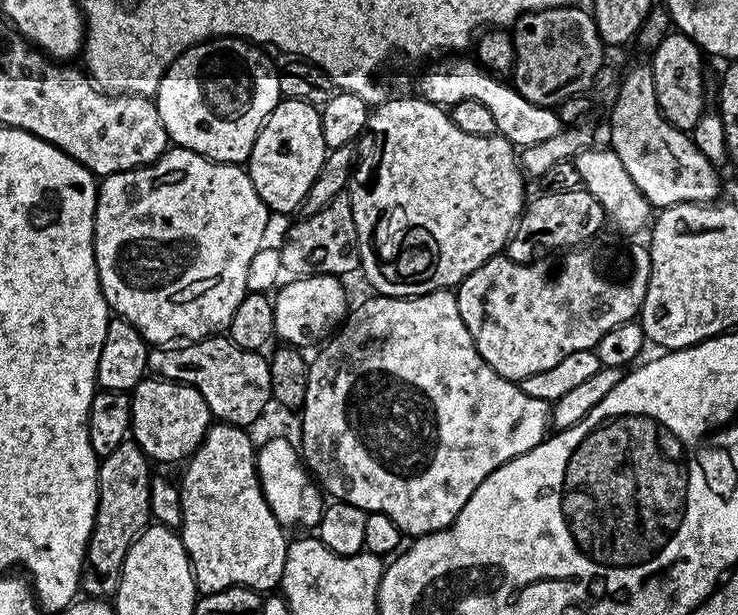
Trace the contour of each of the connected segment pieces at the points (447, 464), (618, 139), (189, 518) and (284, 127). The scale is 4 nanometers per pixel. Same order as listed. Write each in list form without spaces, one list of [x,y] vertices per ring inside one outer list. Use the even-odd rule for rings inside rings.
[[[441,290],[421,296],[372,294],[369,297],[369,300],[362,301],[357,308],[355,305],[349,311],[335,335],[319,349],[321,352],[316,357],[311,357],[308,364],[308,385],[302,407],[304,421],[300,424],[300,442],[298,441],[302,449],[302,460],[307,471],[315,477],[319,487],[328,496],[330,494],[337,501],[358,506],[366,513],[386,514],[405,537],[429,536],[431,532],[440,532],[455,522],[456,515],[462,506],[466,506],[470,494],[474,494],[477,486],[494,469],[513,460],[515,456],[526,454],[546,439],[550,428],[550,404],[549,401],[527,396],[519,383],[502,378],[480,357],[470,338],[470,330],[466,330],[466,322],[462,322],[462,314],[458,314],[455,291]]]
[[[647,63],[632,68],[624,76],[616,101],[612,104],[612,147],[622,158],[622,166],[634,178],[634,186],[652,203],[653,209],[669,208],[675,204],[710,204],[720,192],[717,165],[711,164],[694,146],[691,135],[674,127],[660,113],[654,90],[654,78]]]
[[[223,422],[213,423],[208,429],[200,449],[192,453],[183,465],[184,477],[178,480],[182,522],[178,535],[188,551],[192,563],[192,576],[196,579],[197,593],[217,592],[227,588],[253,588],[268,594],[284,577],[286,554],[290,543],[284,537],[286,528],[276,520],[263,494],[259,474],[256,472],[257,445],[247,436],[243,427]]]
[[[284,98],[281,99],[278,106],[274,106],[274,110],[266,118],[266,122],[254,142],[254,150],[246,161],[246,171],[248,177],[254,182],[254,190],[258,190],[261,202],[273,213],[295,213],[299,209],[300,203],[306,198],[306,190],[310,190],[310,186],[314,186],[314,178],[318,178],[324,157],[328,155],[329,151],[322,138],[320,108],[310,102]]]

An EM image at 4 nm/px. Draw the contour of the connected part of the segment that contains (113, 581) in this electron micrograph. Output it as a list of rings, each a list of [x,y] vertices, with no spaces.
[[[129,438],[116,447],[111,454],[106,454],[99,461],[100,473],[98,474],[98,506],[96,507],[96,525],[88,539],[88,549],[84,555],[84,570],[80,574],[80,587],[85,597],[112,598],[115,597],[126,554],[130,554],[130,546],[149,527],[152,520],[150,510],[150,486],[154,475],[153,465],[146,453],[136,445],[135,440]]]

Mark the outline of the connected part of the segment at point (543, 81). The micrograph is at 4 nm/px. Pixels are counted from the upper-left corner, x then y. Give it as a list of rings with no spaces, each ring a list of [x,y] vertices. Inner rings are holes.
[[[587,7],[525,12],[510,31],[516,55],[514,86],[531,104],[556,108],[566,98],[585,95],[604,64],[606,45],[596,29],[596,17]]]

